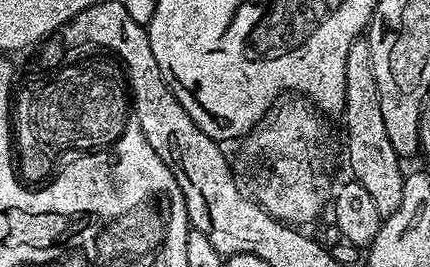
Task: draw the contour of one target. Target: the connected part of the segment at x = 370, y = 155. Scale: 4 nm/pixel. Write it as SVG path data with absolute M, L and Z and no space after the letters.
M359 39L348 47L348 59L344 63L344 108L340 114L346 128L346 157L350 160L353 180L358 181L364 191L376 203L376 211L385 219L391 217L404 199L404 169L401 169L398 152L388 140L384 114L380 111L380 87L376 87L376 71L372 67L370 42Z

